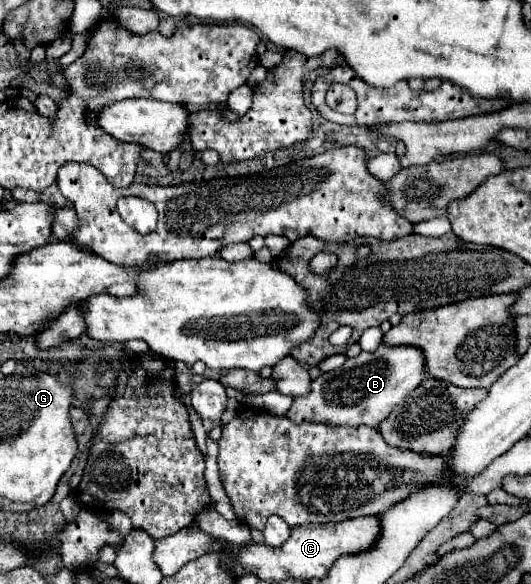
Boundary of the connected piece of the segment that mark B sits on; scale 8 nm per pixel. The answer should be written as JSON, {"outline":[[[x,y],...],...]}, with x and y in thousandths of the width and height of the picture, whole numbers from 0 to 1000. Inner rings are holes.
{"outline":[[[718,589],[706,603],[680,603],[672,613],[657,613],[638,634],[597,644],[586,658],[586,671],[552,685],[540,716],[559,726],[605,723],[623,729],[714,729],[800,647],[800,606],[793,596]]]}

